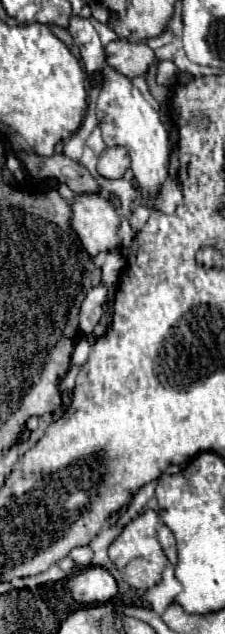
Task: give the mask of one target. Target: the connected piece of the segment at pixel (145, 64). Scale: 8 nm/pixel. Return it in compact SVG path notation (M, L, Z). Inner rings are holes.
M116 40L106 46L106 60L112 68L132 80L144 76L156 58L152 48L148 48L146 44L130 44L126 40Z

